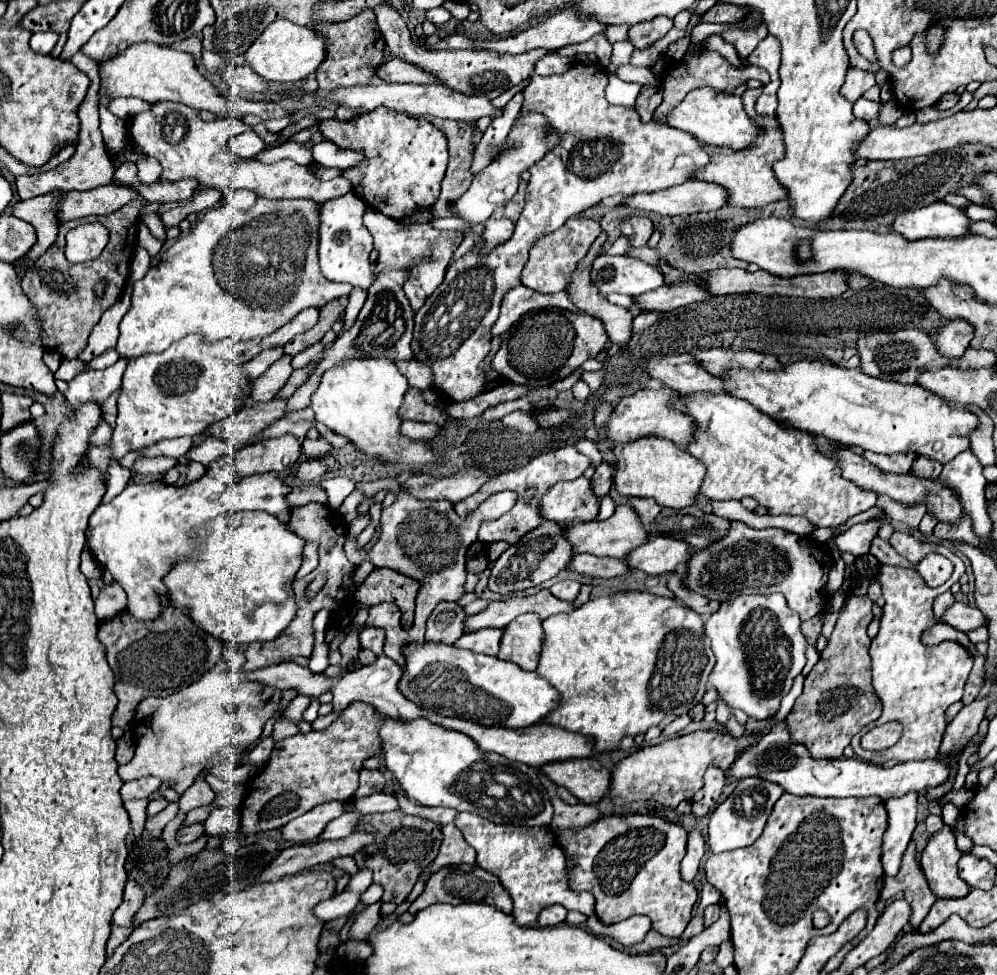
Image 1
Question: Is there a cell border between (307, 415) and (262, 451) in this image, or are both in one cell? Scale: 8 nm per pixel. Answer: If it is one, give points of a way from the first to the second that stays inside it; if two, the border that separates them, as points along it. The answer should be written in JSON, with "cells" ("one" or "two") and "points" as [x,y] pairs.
{"cells":"two","points":[[255,441],[263,441],[264,439],[276,438],[281,437],[282,435],[289,434],[296,437],[296,439],[302,441]]}

